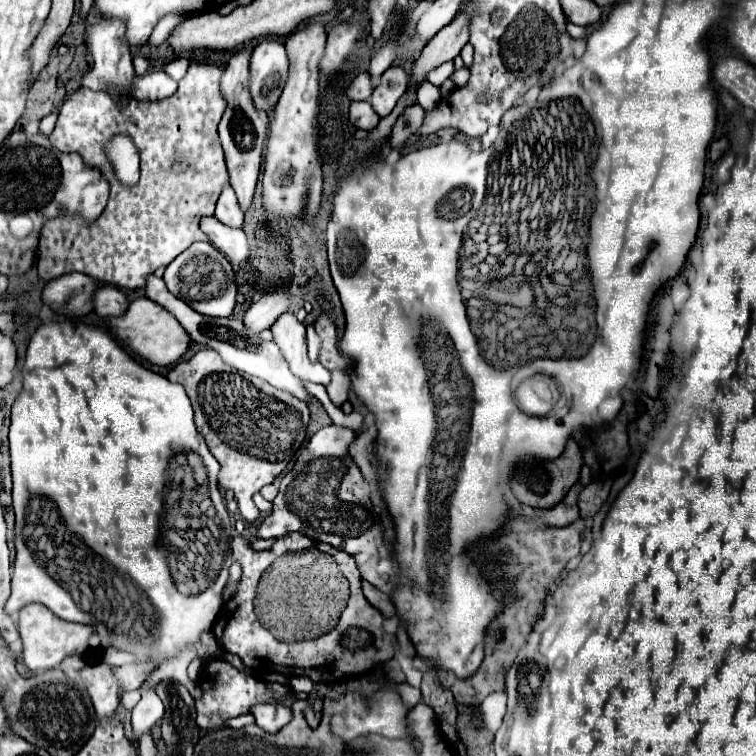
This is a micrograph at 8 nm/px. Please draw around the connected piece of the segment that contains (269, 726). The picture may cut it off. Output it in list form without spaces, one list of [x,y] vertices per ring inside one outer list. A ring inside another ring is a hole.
[[[257,703],[251,707],[251,715],[255,717],[255,723],[263,727],[269,733],[277,733],[281,727],[285,727],[291,721],[291,707],[285,707],[285,703]]]

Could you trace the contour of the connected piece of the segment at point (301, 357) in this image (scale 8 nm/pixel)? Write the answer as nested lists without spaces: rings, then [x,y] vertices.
[[[283,313],[273,323],[271,331],[283,359],[289,363],[289,369],[295,377],[299,377],[301,381],[311,381],[321,385],[327,385],[331,381],[331,375],[323,365],[309,361],[305,325],[299,323],[293,313]]]

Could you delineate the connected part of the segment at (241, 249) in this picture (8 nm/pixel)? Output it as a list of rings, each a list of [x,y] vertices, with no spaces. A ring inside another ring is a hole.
[[[203,217],[201,219],[201,229],[207,233],[211,245],[219,249],[231,263],[241,265],[249,259],[249,245],[243,229],[227,227],[219,223],[215,217]]]

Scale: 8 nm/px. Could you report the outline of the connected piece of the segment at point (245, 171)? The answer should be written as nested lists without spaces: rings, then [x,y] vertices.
[[[251,47],[235,53],[231,61],[225,67],[225,73],[221,77],[221,93],[227,101],[227,109],[223,113],[223,119],[219,123],[219,137],[225,151],[225,163],[229,171],[229,183],[237,193],[239,205],[245,211],[251,205],[259,169],[263,163],[263,145],[267,139],[267,127],[269,127],[269,115],[265,111],[255,109],[251,95],[247,91],[247,77],[249,77],[249,59],[251,59]]]

